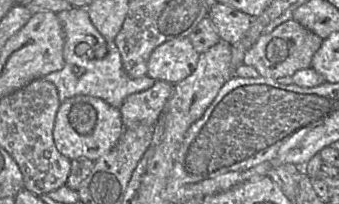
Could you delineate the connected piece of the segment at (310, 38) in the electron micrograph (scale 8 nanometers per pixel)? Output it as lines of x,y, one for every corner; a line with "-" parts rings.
291,19
277,26
271,33
262,34
246,52
243,64
254,67
259,76
279,79
311,66
314,54
320,49
323,39

